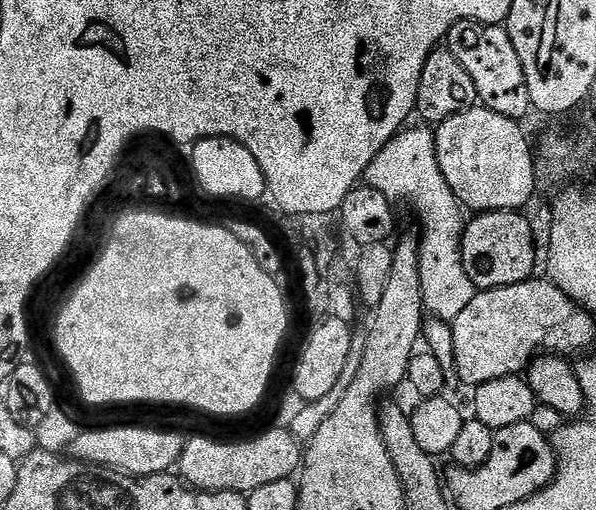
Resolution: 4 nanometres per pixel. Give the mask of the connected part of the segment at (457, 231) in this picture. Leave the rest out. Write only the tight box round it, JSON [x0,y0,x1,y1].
[364,126,476,321]

